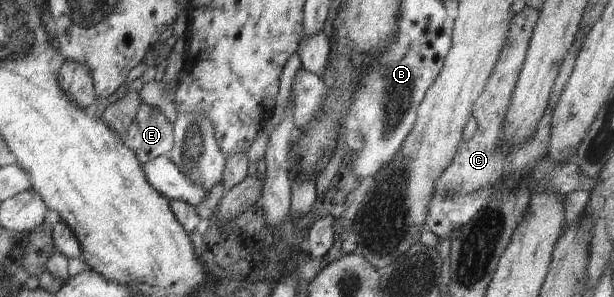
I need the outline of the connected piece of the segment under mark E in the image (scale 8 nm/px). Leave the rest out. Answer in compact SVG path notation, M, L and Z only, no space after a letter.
M141 104L124 143L145 164L170 153L175 141L174 127L160 107Z

